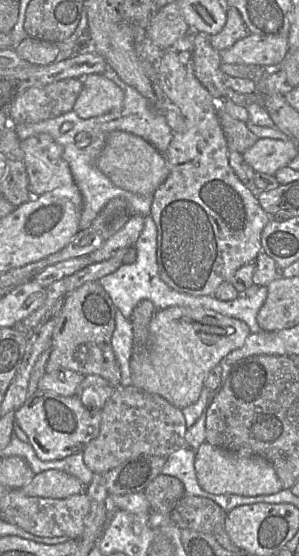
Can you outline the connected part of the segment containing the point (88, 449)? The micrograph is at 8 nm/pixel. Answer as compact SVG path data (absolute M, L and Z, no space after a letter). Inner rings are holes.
M119 386L101 410L99 434L83 449L83 461L93 472L105 474L126 460L140 455L168 457L184 443L187 430L181 409L163 397L137 389Z

